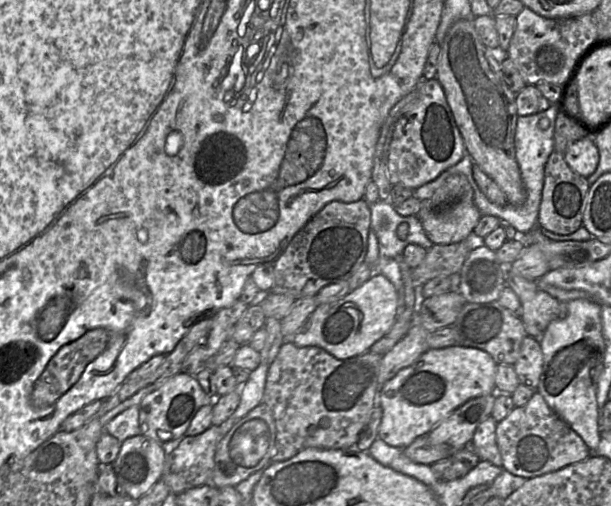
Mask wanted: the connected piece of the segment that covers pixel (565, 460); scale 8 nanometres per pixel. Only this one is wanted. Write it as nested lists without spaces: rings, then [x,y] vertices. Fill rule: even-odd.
[[[535,391],[523,406],[512,411],[496,425],[496,442],[501,454],[502,469],[525,479],[555,472],[586,460],[590,450],[582,438]]]

